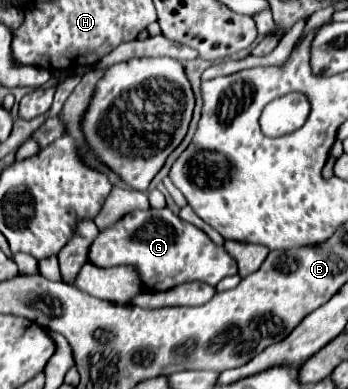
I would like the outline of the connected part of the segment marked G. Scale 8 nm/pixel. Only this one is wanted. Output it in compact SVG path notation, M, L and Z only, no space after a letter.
M133 210L113 226L99 230L89 248L89 262L99 268L131 266L137 270L147 292L165 292L185 282L205 282L217 286L225 276L239 272L237 262L223 246L215 246L209 236L193 224L183 222L171 210Z

